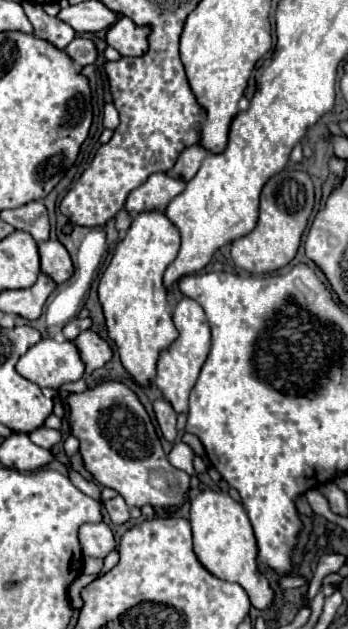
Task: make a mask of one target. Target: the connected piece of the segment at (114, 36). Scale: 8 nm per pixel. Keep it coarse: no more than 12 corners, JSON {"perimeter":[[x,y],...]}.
{"perimeter":[[119,18],[107,30],[107,44],[121,56],[149,50],[147,26]]}

